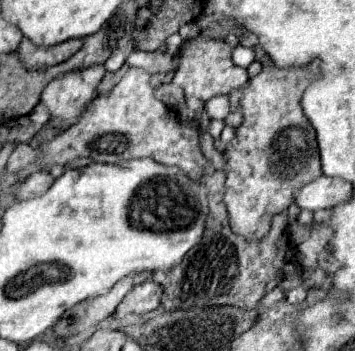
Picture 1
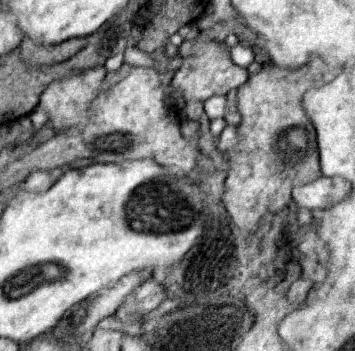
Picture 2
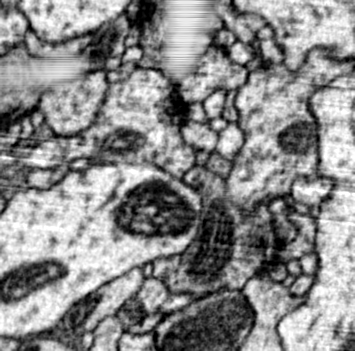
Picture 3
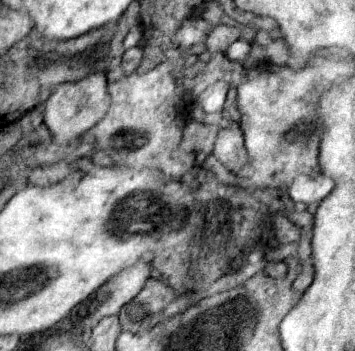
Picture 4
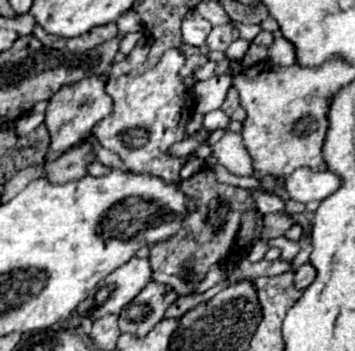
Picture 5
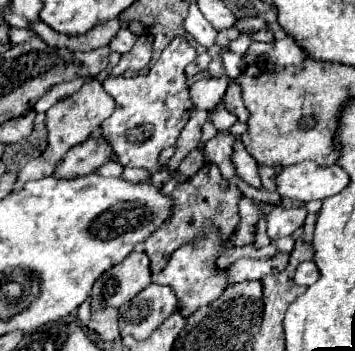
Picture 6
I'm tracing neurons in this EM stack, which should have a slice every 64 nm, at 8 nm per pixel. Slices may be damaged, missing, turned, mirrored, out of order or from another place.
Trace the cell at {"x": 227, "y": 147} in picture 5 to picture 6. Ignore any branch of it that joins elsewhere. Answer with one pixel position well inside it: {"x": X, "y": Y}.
{"x": 247, "y": 169}

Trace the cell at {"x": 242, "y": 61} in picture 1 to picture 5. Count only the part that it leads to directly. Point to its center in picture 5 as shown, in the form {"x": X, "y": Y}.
{"x": 236, "y": 52}

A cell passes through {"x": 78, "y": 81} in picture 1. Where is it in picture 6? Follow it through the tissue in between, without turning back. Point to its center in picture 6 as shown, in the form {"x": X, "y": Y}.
{"x": 70, "y": 122}

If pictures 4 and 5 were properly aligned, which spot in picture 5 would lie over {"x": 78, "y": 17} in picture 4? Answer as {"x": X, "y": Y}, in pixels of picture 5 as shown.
{"x": 78, "y": 17}

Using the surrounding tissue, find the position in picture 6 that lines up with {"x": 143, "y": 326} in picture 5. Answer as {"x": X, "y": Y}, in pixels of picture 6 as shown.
{"x": 143, "y": 326}

